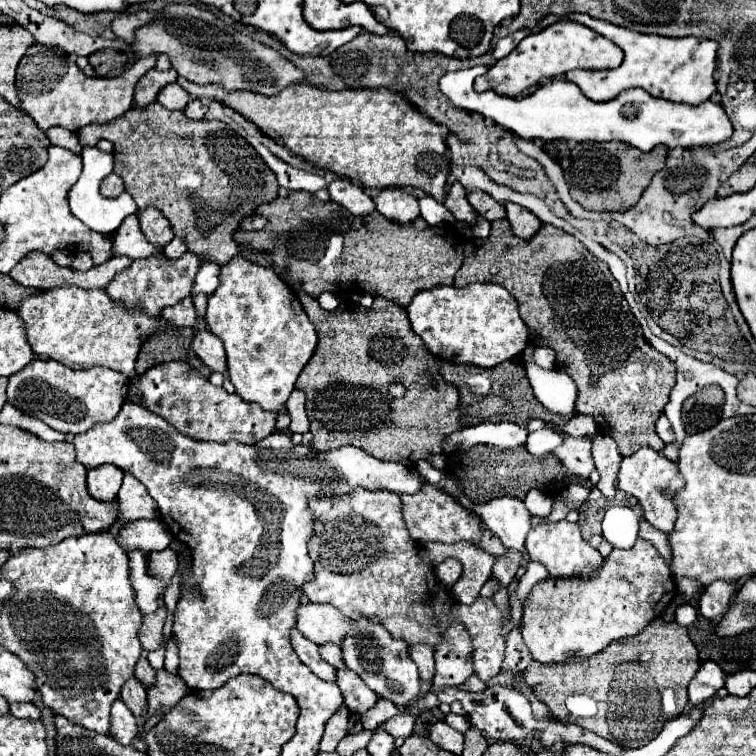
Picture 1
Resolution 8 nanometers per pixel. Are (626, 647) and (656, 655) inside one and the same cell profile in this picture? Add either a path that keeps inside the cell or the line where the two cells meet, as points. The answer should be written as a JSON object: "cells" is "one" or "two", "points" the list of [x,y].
{"cells":"one","points":[[660,651]]}

